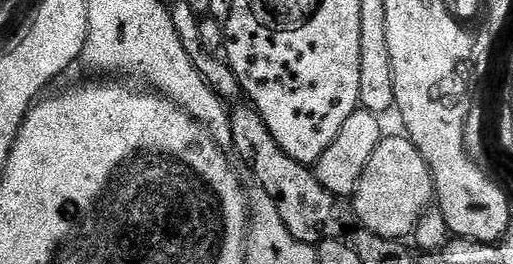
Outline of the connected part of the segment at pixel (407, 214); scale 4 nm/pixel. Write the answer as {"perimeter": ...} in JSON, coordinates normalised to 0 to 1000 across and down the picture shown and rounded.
{"perimeter":[[[749,511],[735,568],[727,568],[727,598],[719,598],[719,629],[712,629],[708,670],[700,678],[700,697],[688,731],[688,784],[700,814],[700,837],[727,886],[760,909],[786,909],[799,898],[817,830],[842,784],[850,754],[848,682],[840,667],[840,644],[828,598],[821,598],[813,553],[805,553],[805,538],[793,527],[791,511],[776,511]]]}

